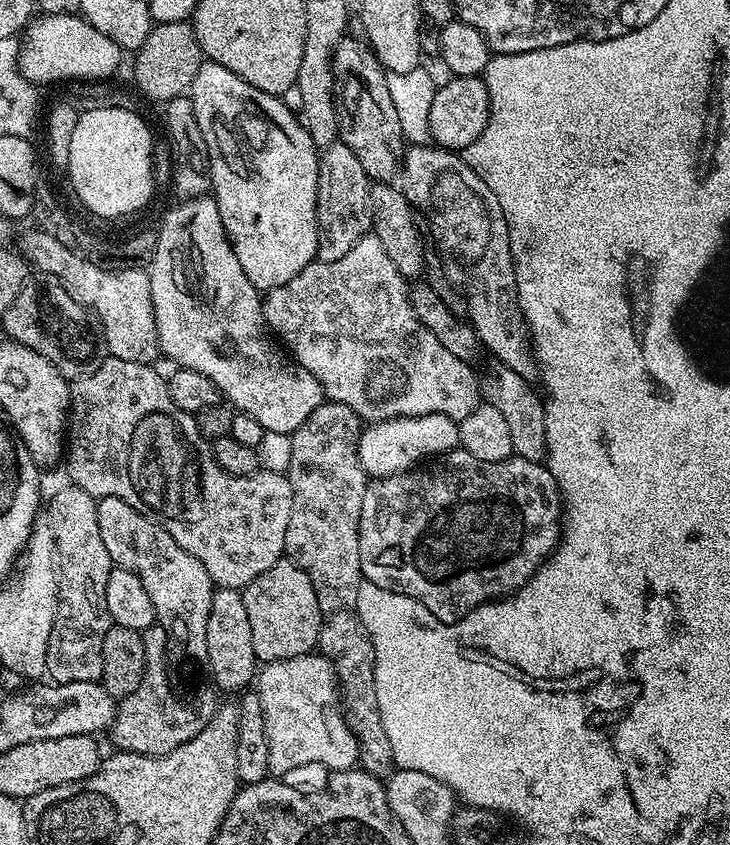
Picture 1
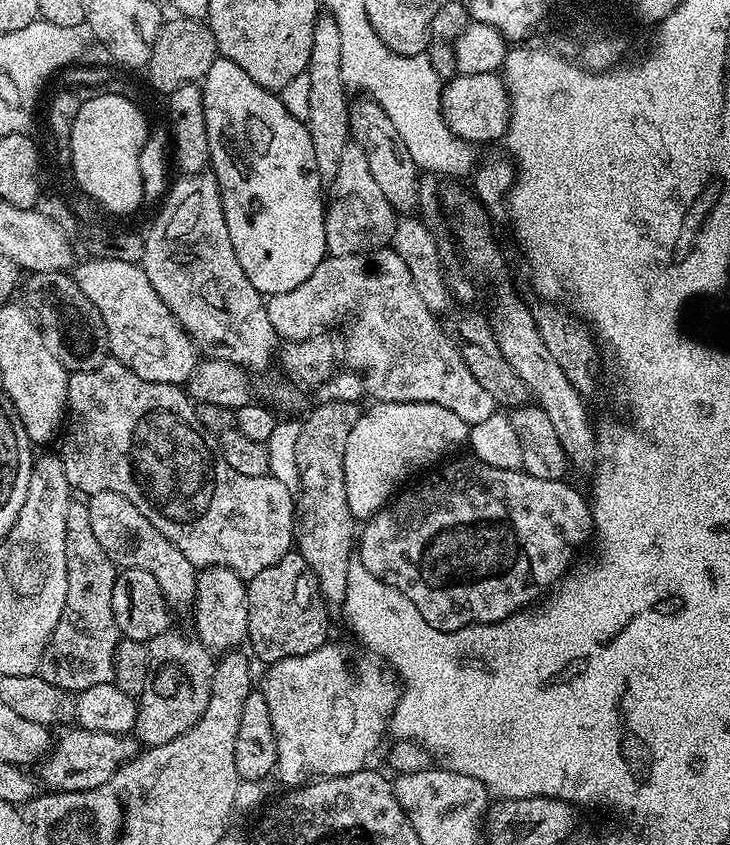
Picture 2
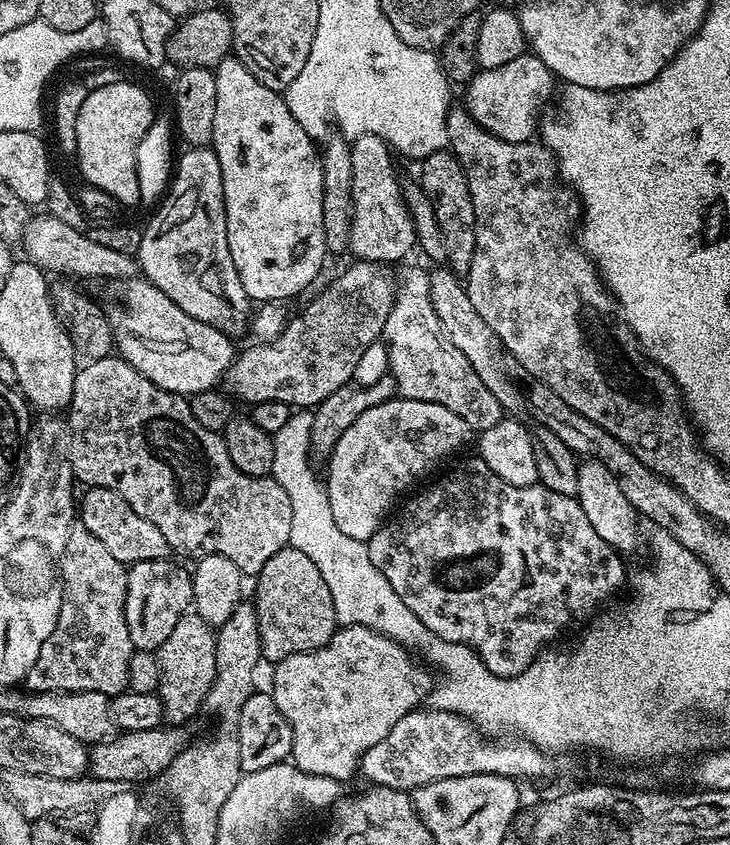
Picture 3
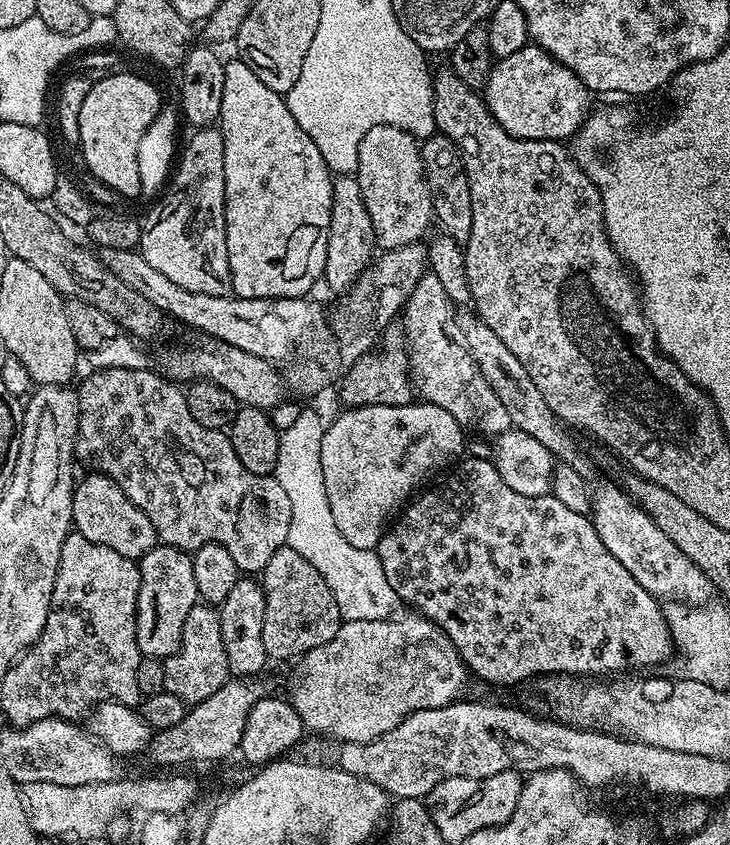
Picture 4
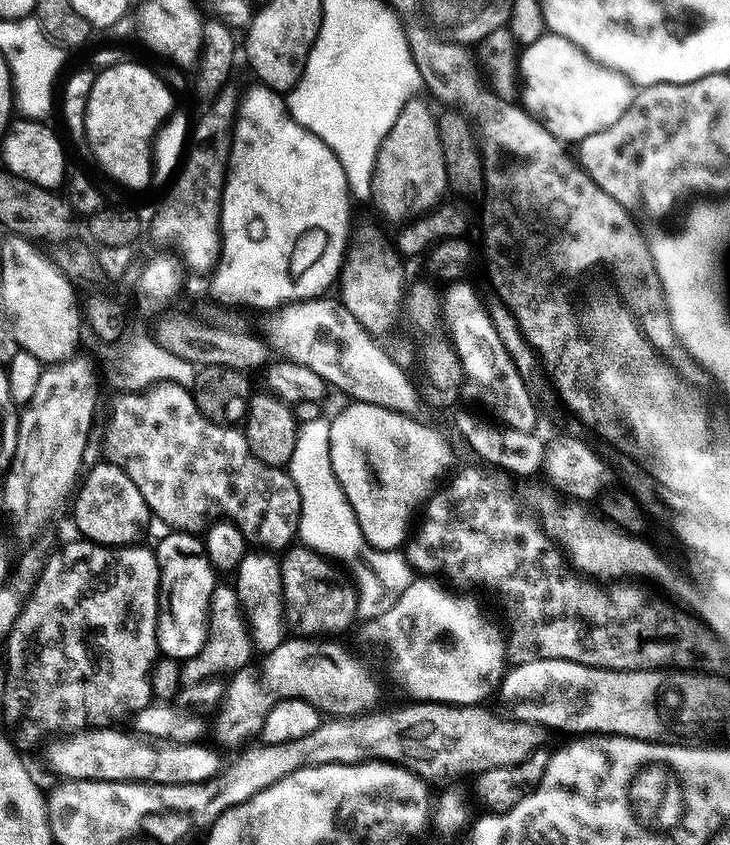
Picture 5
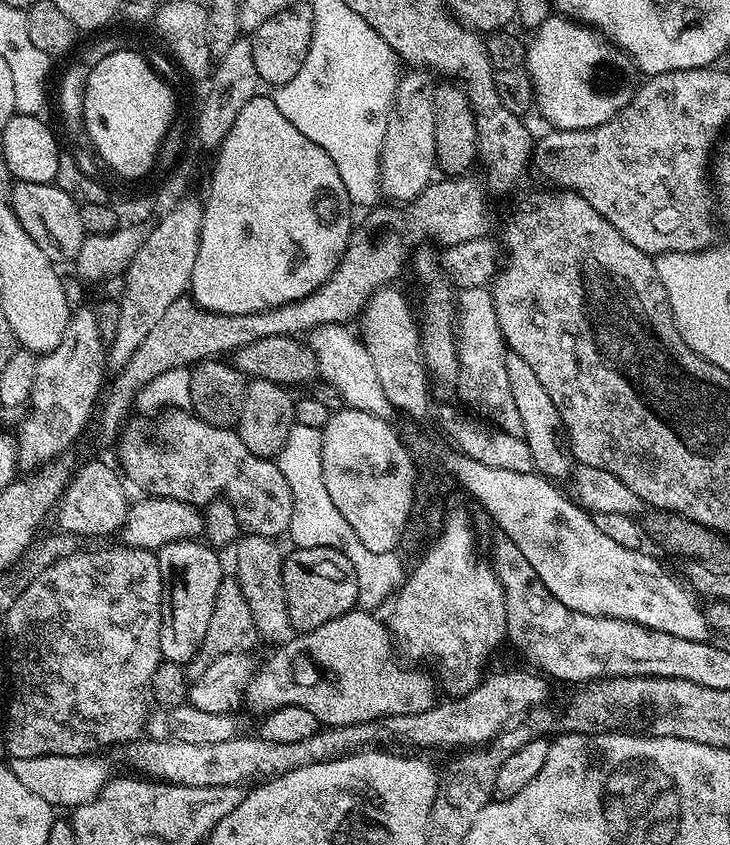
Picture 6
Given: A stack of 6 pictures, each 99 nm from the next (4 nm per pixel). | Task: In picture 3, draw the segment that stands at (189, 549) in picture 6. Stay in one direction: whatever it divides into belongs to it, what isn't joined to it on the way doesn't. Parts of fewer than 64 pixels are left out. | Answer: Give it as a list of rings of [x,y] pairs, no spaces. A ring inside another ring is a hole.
[[[172,558],[143,560],[134,566],[128,581],[126,598],[126,626],[130,630],[133,649],[155,652],[170,638],[178,618],[189,611],[192,603],[192,577],[189,569],[179,568]]]

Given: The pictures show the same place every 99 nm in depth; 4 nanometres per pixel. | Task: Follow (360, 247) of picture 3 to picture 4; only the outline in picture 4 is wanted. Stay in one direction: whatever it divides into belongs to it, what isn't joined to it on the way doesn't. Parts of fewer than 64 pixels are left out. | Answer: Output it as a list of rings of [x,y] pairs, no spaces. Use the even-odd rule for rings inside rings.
[[[392,124],[370,129],[360,144],[355,170],[362,198],[370,214],[377,245],[383,250],[396,250],[423,239],[428,224],[431,225],[432,199],[424,176],[420,144],[412,133]],[[380,196],[380,204],[376,204]]]

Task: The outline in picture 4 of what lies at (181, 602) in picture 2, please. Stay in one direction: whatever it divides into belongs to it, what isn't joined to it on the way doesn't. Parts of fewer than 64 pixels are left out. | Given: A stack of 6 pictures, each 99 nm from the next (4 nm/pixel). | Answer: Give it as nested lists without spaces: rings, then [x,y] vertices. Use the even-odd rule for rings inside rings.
[[[88,474],[84,481],[75,485],[72,494],[72,524],[75,531],[81,532],[90,542],[98,542],[102,546],[110,546],[111,550],[118,550],[118,554],[124,555],[134,561],[139,561],[140,557],[154,547],[157,547],[158,537],[156,528],[122,494],[122,490],[109,476],[99,474]]]

